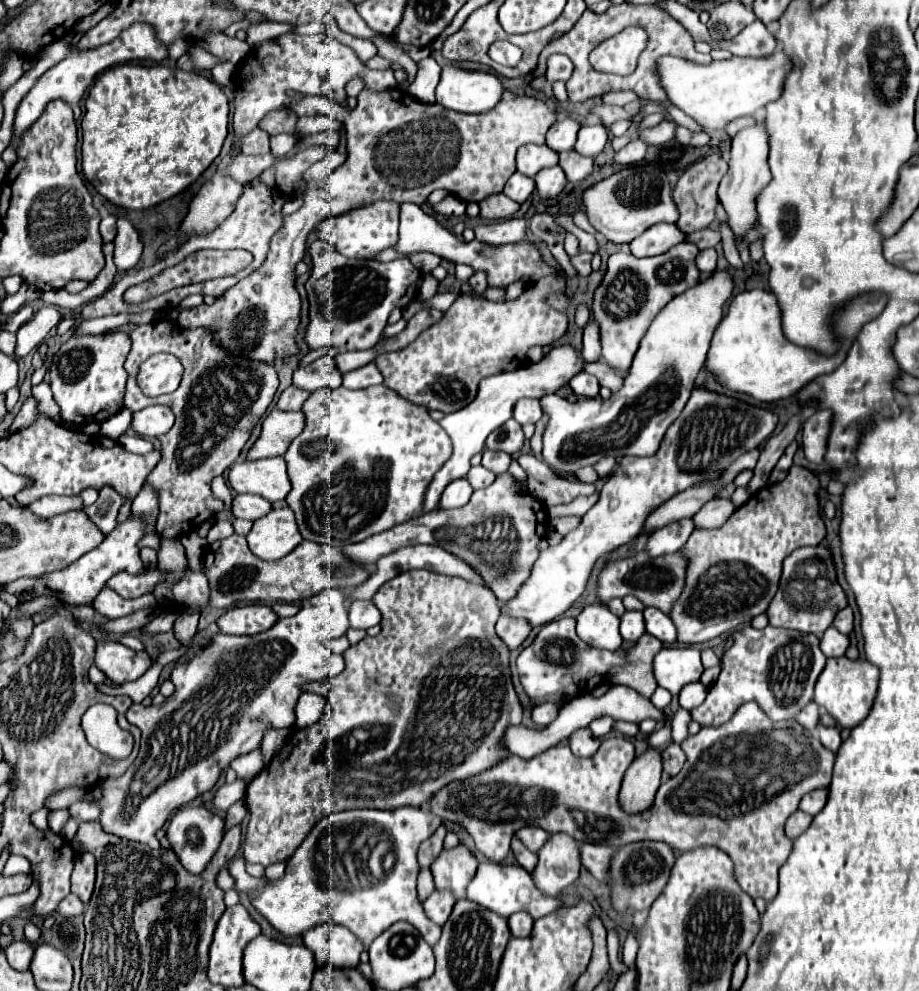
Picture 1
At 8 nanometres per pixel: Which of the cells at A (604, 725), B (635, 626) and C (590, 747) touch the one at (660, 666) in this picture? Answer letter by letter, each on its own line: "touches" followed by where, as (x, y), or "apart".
A: apart
B: apart
C: apart

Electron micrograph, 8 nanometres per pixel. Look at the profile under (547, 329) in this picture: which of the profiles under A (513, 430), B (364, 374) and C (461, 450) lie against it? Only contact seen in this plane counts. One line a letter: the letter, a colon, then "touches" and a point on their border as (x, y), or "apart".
A: apart
B: touches (380, 372)
C: touches (480, 382)

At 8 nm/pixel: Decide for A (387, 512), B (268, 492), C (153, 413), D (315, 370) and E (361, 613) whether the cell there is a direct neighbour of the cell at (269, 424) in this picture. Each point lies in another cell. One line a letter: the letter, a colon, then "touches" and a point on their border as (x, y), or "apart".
A: touches (298, 434)
B: touches (264, 458)
C: apart
D: apart
E: apart

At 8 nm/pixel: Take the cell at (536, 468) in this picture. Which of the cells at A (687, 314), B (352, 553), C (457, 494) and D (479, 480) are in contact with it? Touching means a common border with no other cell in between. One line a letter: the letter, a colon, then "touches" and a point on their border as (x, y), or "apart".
A: touches (552, 468)
B: touches (536, 498)
C: apart
D: apart

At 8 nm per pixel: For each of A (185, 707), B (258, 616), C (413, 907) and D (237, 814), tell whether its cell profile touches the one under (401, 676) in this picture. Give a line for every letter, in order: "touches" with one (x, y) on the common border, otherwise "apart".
A: touches (319, 679)
B: apart
C: touches (349, 809)
D: touches (245, 804)

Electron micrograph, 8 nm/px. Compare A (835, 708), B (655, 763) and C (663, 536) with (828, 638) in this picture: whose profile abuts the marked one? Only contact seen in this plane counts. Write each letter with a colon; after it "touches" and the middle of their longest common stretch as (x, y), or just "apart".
A: touches (836, 657)
B: apart
C: apart

